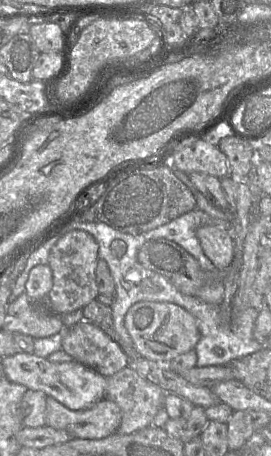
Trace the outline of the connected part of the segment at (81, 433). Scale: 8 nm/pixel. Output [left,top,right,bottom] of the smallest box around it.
[46,396,122,439]

